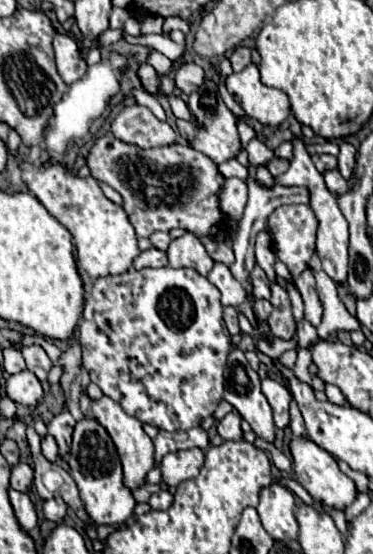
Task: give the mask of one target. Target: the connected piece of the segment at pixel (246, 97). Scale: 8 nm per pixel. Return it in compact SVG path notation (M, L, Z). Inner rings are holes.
M253 63L239 73L231 73L225 85L245 113L263 125L279 125L291 113L287 93L263 85L259 79L259 69Z

